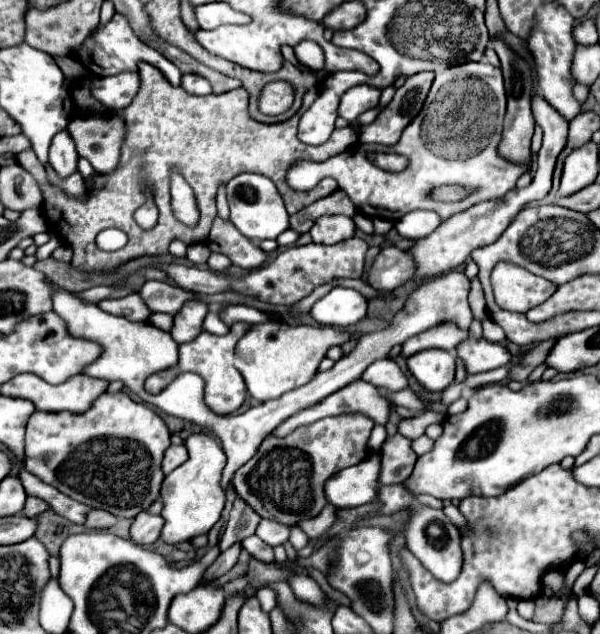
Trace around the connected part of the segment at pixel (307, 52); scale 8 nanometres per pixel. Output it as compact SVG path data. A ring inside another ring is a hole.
M302 41L302 45L294 47L294 53L298 61L314 71L320 71L324 67L324 55L322 49L314 41Z

